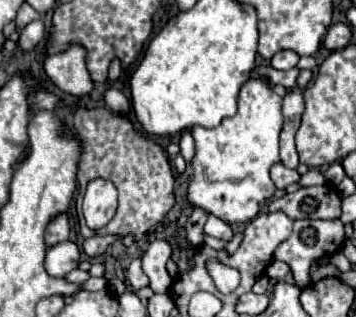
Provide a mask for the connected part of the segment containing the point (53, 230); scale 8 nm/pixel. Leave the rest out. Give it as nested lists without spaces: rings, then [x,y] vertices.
[[[60,213],[60,215],[56,215],[56,217],[48,223],[48,227],[46,227],[46,233],[44,233],[46,245],[50,247],[50,245],[56,245],[56,243],[60,243],[60,241],[66,241],[68,235],[70,235],[68,215],[66,215],[66,213]]]

